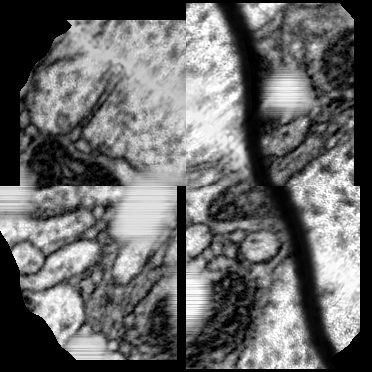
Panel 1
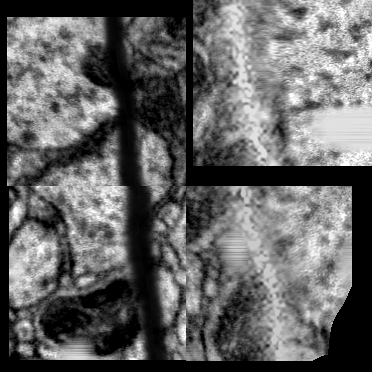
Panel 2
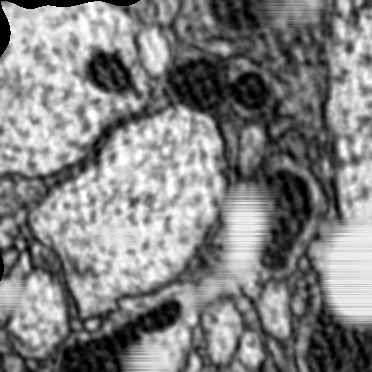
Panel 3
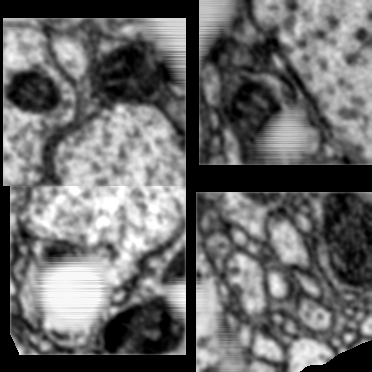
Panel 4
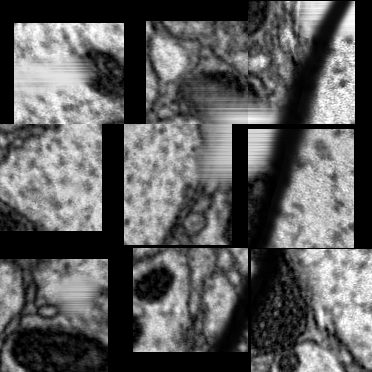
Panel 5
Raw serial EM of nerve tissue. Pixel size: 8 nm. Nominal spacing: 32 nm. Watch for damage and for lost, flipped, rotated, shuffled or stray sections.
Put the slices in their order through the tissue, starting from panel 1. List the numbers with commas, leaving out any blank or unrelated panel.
1, 2, 3, 4, 5

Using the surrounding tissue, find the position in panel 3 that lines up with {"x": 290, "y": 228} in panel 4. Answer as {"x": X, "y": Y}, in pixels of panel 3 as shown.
{"x": 283, "y": 303}

